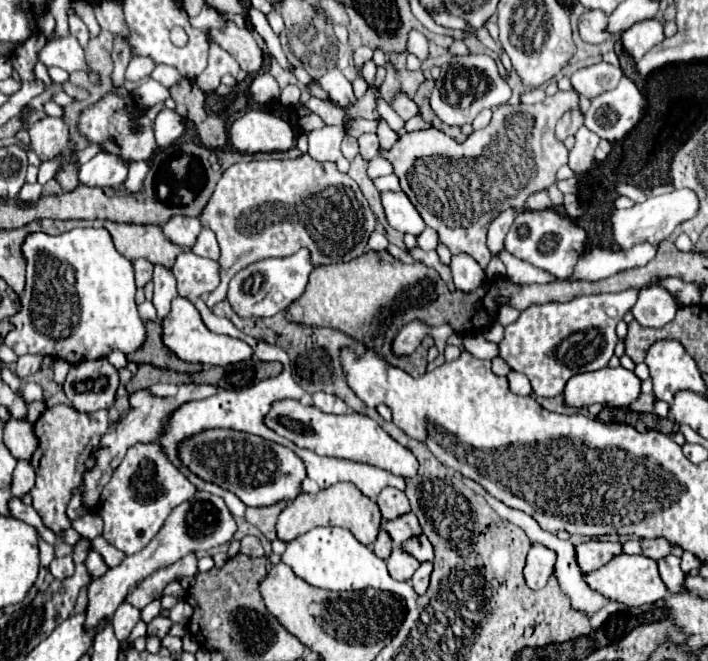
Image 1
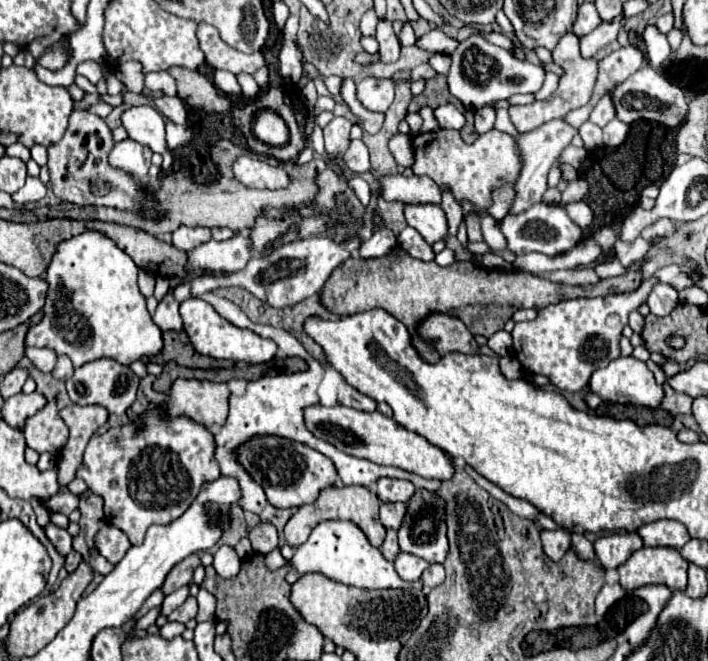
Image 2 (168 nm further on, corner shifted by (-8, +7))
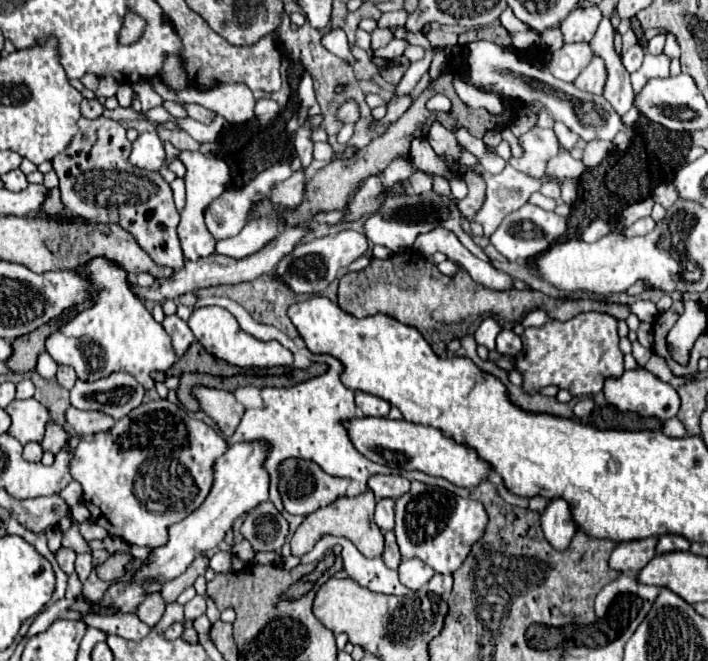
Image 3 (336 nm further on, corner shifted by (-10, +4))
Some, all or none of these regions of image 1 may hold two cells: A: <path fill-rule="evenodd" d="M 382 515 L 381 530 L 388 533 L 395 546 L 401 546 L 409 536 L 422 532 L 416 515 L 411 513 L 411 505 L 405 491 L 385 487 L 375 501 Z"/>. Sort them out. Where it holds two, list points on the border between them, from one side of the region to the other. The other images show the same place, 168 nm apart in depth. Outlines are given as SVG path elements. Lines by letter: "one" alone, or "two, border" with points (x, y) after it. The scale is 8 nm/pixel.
A: two, border (410, 512), (404, 512), (394, 518), (383, 520)

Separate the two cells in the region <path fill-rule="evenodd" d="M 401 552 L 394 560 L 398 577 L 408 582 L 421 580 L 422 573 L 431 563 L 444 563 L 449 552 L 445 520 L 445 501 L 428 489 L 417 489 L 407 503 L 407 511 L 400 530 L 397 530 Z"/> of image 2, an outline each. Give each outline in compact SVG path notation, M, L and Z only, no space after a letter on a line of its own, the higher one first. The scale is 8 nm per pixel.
M417 489L407 503L407 511L400 530L397 530L401 552L419 556L431 563L444 563L449 552L445 520L445 501L428 489Z
M399 552L393 564L398 577L408 582L414 582L421 580L422 573L430 566L431 562L407 552Z

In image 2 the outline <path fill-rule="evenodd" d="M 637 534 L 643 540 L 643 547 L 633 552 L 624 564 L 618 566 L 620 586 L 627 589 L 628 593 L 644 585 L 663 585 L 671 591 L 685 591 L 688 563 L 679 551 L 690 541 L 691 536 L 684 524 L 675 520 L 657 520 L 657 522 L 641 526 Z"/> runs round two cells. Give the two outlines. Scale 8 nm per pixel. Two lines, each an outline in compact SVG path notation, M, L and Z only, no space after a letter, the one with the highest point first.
M668 519L641 526L637 534L643 540L643 547L666 547L678 551L691 539L684 524Z
M640 547L617 571L619 584L628 593L644 585L663 585L685 591L688 563L680 552L666 547Z

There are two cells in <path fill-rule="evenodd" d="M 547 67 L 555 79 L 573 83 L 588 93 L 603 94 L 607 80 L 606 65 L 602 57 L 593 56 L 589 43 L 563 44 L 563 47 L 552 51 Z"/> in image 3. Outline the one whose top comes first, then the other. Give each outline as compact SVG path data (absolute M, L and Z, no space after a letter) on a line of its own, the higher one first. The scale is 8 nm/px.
M575 42L563 44L552 51L552 59L547 64L550 74L555 79L573 83L580 72L588 66L593 56L589 43Z
M592 56L590 63L573 81L575 87L588 93L601 95L607 80L607 69L602 57Z

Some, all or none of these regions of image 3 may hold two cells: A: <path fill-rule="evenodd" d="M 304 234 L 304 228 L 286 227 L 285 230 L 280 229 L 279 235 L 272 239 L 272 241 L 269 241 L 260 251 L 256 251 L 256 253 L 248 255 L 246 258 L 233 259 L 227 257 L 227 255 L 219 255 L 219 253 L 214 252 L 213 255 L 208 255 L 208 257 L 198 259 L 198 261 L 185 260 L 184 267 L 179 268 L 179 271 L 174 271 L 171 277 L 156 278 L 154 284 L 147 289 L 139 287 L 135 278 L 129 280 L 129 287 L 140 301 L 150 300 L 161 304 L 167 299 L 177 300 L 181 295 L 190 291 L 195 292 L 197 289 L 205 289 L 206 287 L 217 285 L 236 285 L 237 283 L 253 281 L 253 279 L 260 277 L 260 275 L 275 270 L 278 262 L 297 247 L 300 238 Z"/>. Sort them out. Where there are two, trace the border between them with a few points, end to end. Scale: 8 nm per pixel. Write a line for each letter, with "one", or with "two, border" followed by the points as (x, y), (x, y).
A: one

